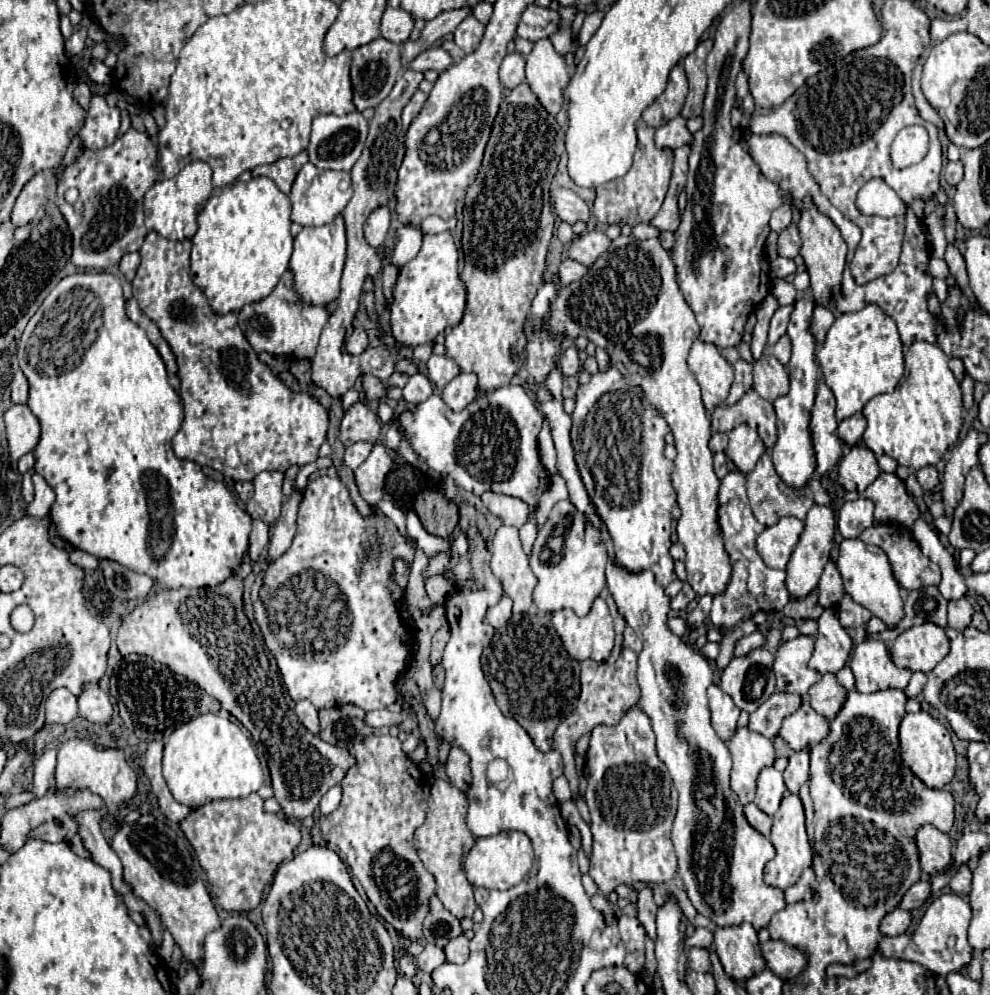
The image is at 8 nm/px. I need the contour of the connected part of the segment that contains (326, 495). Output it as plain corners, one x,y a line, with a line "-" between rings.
319,476
317,480
311,480
307,484
307,488
303,492
299,516
297,516
297,534
293,538
293,544
285,554
281,554
277,560
269,562
269,566
265,570
263,586
261,586
261,592
259,592
259,600
255,602
255,618
257,618
259,630
263,634
265,646
275,656
283,684
285,684
293,702
307,698
319,710
321,708
339,708
339,706
345,706
345,704
355,704
355,706
361,706
363,710
381,710
381,708
395,702
395,682
405,668
405,660
407,660
407,654
409,654
407,646
411,642
411,634
409,634
411,630
407,630
403,626
401,618
399,618
397,600
401,598
401,590
397,590
397,584
395,584
395,578
393,578
393,558
397,558
397,554
401,554
401,558
409,558
409,562
411,562
413,560
413,548
415,548
415,542
405,540
387,516
375,514
371,518
363,518
355,510
351,496
349,496
347,488
341,484
339,478

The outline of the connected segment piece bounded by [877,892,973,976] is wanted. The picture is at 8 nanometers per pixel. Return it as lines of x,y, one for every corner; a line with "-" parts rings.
953,892
941,894
927,906
913,934
881,938
877,946
877,954
881,954
883,958
899,958
899,960
917,962
925,966
927,970
931,970
933,974
947,976
949,972
957,972
963,966
967,966
973,956
973,950
969,948
969,942
967,942
969,920
971,920
971,908
959,894
953,894

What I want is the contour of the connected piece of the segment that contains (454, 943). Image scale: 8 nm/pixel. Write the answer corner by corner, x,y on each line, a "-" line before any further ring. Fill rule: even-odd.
463,934
453,938
445,946
445,956
447,956
447,962
451,964
463,964
469,958
469,940

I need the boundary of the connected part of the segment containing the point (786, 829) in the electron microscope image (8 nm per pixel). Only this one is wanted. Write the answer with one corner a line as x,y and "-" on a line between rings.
787,794
781,800
781,806
779,806
775,820
773,820
769,840
775,846
776,854
773,860
769,860
765,864
763,880
765,880
765,884
769,884
773,888
785,890
799,880
801,872
811,866
811,858
813,858
813,850
811,850
811,844
809,844
809,838
807,838
807,832
805,832
805,812
803,812
803,804
801,804
799,796

